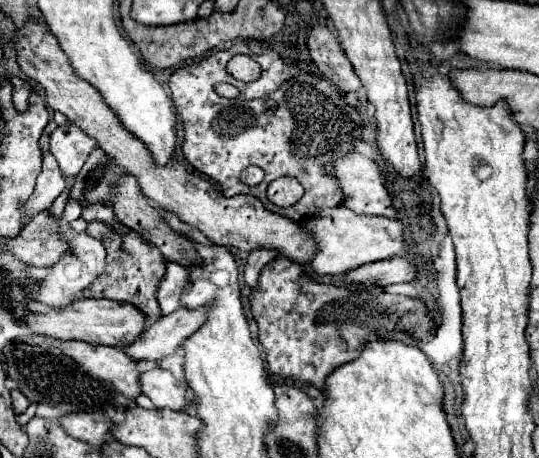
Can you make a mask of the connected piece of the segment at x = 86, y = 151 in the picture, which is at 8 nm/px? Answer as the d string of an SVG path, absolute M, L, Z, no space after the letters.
M67 122L49 136L49 146L51 154L59 162L61 174L75 176L95 148L95 140L81 132L75 124Z

